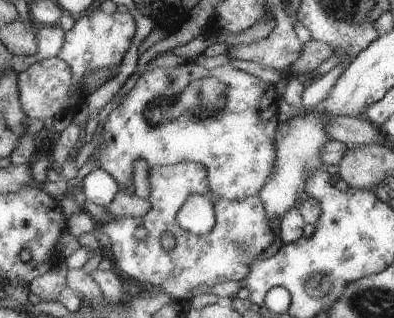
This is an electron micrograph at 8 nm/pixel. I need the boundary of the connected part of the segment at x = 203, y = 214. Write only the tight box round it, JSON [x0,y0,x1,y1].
[95,62,280,235]

